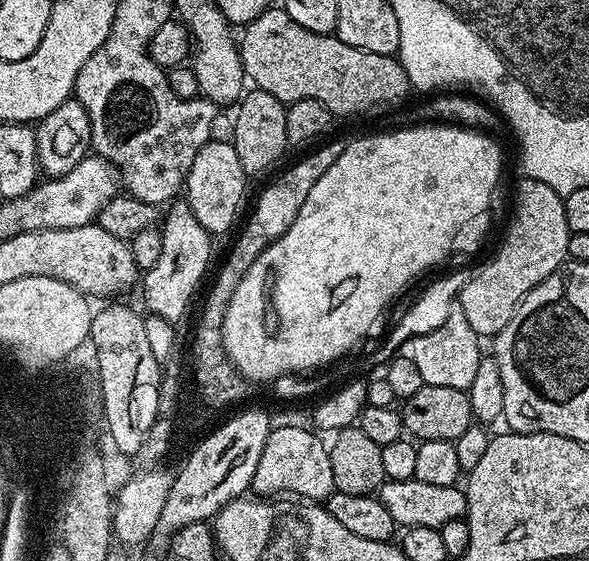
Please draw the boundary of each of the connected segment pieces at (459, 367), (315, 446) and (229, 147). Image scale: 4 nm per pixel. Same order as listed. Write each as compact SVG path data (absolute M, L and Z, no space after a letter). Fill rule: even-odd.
M453 306L442 326L421 336L410 337L401 345L399 355L410 358L415 368L422 373L425 384L430 386L450 386L454 390L467 390L470 382L474 382L474 374L478 370L478 362L482 355L481 337L470 330L470 322L466 322L466 314L462 314L459 306Z
M296 424L273 427L266 438L262 458L258 458L258 470L254 470L251 491L255 495L276 498L281 494L291 494L308 502L324 502L332 495L334 470L330 470L329 445L323 444L319 440L321 437L309 428L299 428Z
M213 138L198 150L198 154L194 154L194 166L190 166L183 191L194 218L202 222L208 233L219 238L223 232L231 233L237 227L236 215L240 212L247 184L250 180L242 170L242 162L238 162L238 150L227 139Z

